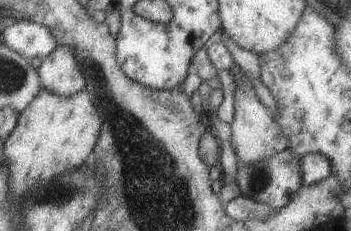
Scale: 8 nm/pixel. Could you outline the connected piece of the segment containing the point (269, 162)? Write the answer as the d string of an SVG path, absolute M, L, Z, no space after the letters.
M286 149L253 164L238 162L236 183L239 191L243 196L265 203L275 210L285 206L301 186L299 159L299 156Z

